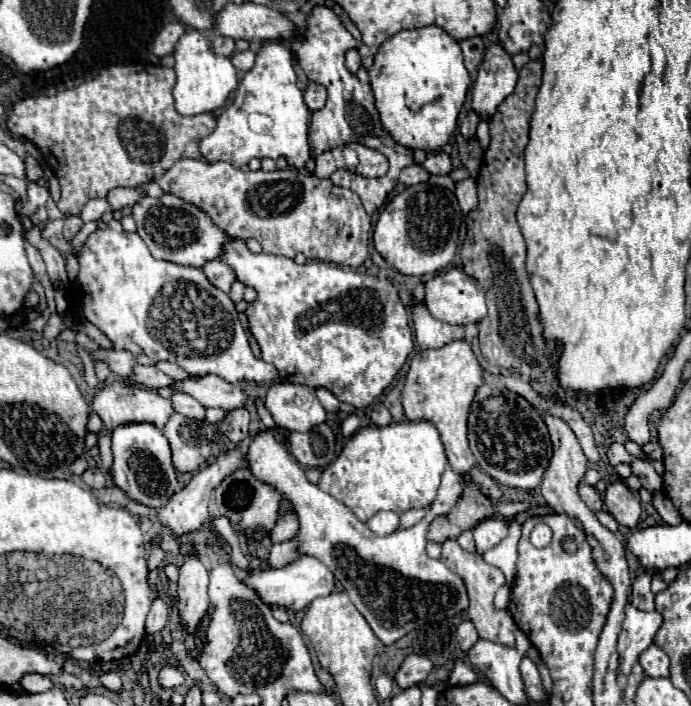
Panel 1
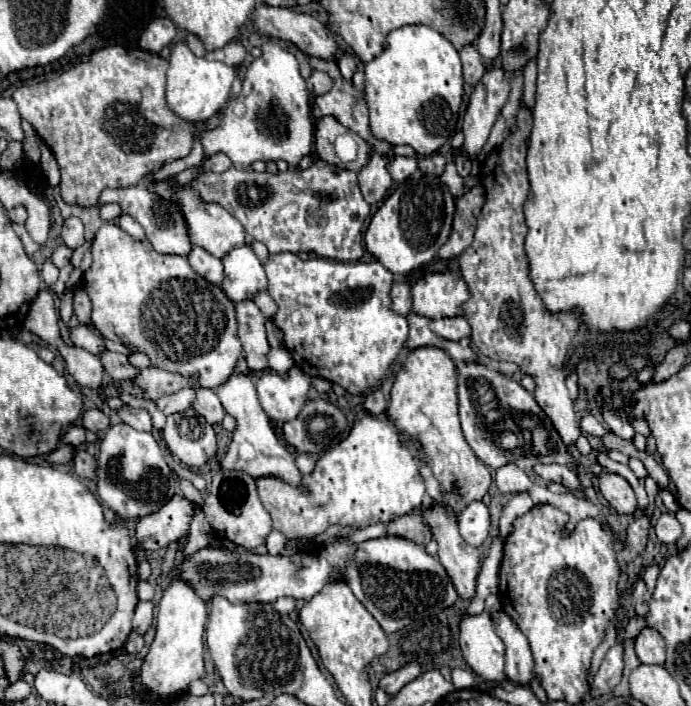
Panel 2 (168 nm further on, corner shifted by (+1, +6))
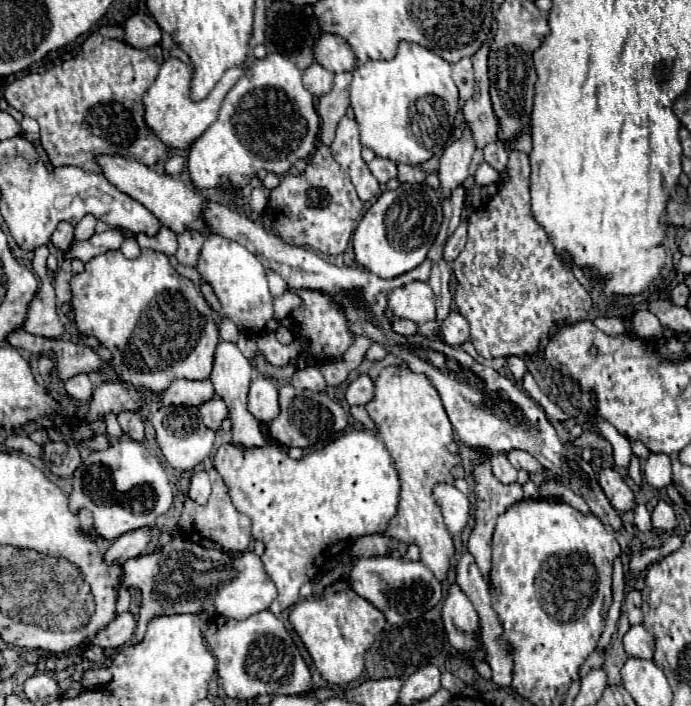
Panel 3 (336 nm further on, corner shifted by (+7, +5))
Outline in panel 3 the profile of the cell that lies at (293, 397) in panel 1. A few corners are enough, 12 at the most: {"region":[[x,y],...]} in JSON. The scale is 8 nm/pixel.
{"region":[[274,379],[250,383],[248,411],[262,423],[280,413]]}

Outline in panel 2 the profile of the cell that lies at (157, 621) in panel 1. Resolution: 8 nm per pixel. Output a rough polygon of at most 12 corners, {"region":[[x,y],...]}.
{"region":[[138,602],[134,630],[144,634],[154,620],[154,604]]}

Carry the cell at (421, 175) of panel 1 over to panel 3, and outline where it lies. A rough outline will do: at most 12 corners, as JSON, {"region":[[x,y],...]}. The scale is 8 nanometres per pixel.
{"region":[[374,157],[372,175],[384,185],[396,177],[396,163]]}

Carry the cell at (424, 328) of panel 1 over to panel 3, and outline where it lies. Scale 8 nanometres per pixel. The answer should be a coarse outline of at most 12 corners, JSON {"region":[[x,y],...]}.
{"region":[[450,311],[440,327],[444,343],[462,345],[470,325],[458,311]]}

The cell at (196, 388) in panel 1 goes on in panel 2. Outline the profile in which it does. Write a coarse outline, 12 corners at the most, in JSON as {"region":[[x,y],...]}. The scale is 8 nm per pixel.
{"region":[[146,368],[134,380],[154,400],[186,386],[198,378],[186,378],[162,368]]}

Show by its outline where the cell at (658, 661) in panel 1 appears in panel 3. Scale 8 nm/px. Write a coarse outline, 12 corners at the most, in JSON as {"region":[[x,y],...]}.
{"region":[[642,625],[624,635],[630,657],[652,659],[654,639]]}

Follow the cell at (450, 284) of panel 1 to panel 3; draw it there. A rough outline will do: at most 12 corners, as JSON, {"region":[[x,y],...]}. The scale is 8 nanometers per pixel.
{"region":[[412,281],[388,293],[388,309],[414,323],[436,317],[428,283]]}

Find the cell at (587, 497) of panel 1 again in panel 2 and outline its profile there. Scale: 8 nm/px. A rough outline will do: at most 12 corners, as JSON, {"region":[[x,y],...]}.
{"region":[[538,464],[534,472],[546,482],[582,490],[578,474],[560,464]]}

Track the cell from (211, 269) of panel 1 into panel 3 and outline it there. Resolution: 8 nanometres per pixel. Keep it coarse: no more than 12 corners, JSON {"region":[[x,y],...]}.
{"region":[[202,233],[178,235],[178,263],[194,267],[204,243]]}

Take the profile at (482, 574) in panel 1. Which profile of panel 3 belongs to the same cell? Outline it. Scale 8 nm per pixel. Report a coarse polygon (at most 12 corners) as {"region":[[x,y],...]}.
{"region":[[386,367],[364,407],[400,475],[384,535],[444,581],[454,545],[432,487],[454,433],[426,375]]}

